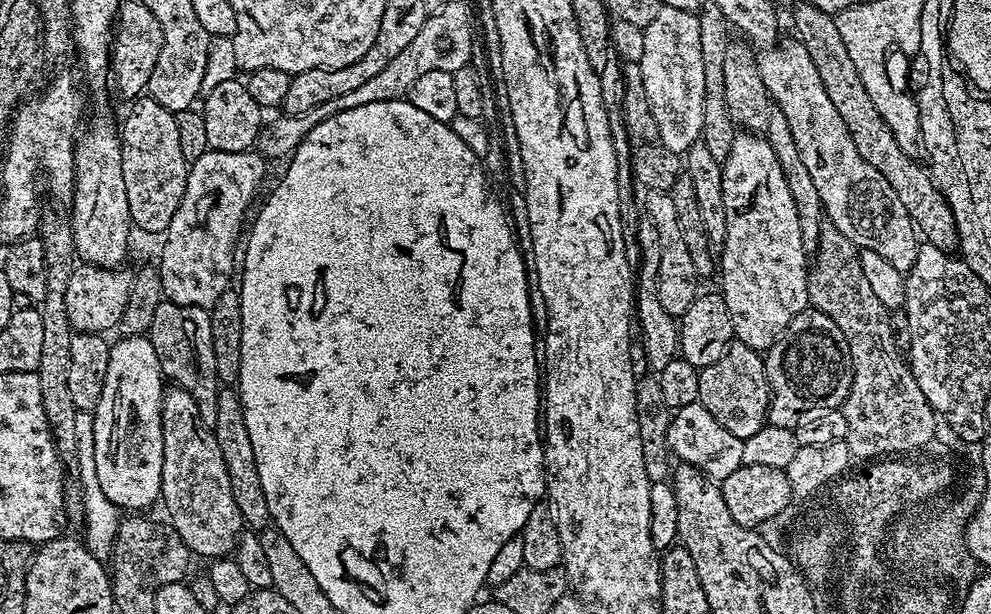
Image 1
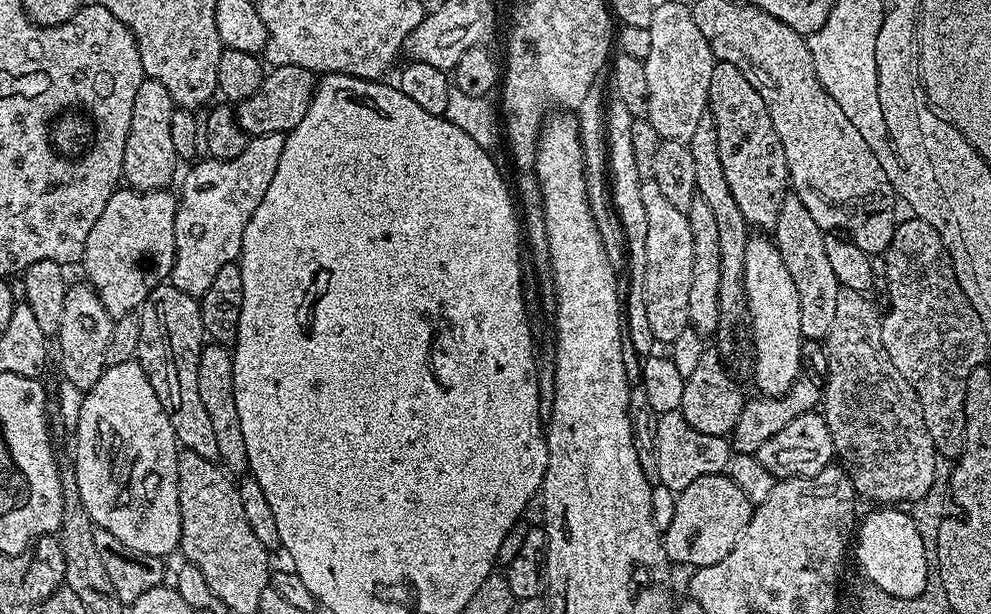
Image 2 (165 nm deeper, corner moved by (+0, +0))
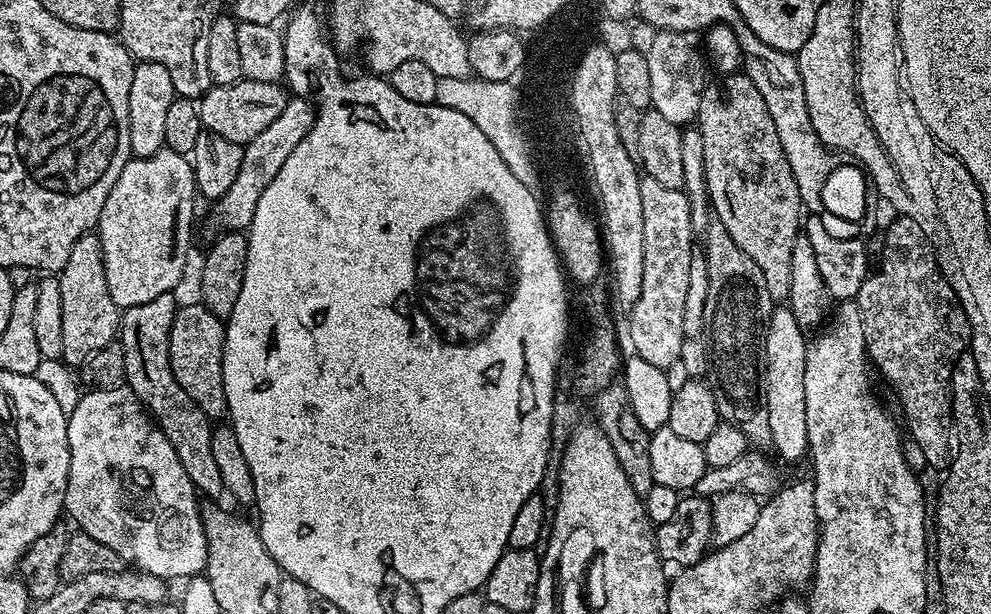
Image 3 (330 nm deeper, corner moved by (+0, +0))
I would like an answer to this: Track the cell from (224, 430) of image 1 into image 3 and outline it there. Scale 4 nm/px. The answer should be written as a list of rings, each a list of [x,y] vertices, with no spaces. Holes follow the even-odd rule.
[[[195,302],[177,307],[170,330],[170,370],[190,394],[196,408],[206,414],[209,421],[220,422],[227,417],[226,386],[222,382],[222,354],[224,353],[225,321],[203,304]],[[221,419],[221,420],[220,420]]]

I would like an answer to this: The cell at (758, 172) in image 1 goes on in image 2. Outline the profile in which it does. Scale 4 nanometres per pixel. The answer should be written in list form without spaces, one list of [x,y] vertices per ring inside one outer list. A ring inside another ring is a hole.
[[[756,234],[746,246],[744,262],[744,293],[748,303],[748,322],[752,329],[752,351],[756,384],[765,396],[785,396],[796,377],[801,375],[802,337],[800,335],[800,311],[798,289],[786,262],[778,250],[775,239]]]

